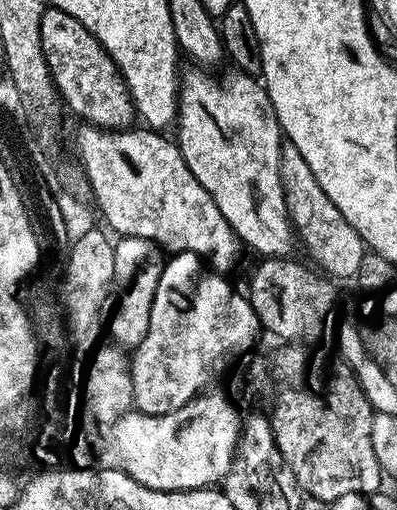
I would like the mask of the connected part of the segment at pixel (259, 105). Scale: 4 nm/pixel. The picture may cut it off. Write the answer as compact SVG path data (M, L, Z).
M191 68L179 83L179 112L177 145L189 172L197 176L201 188L221 208L221 216L233 228L244 247L252 246L259 256L287 256L297 246L297 235L287 214L287 201L281 176L281 148L285 135L279 129L273 104L266 89L252 75L230 72L223 79L210 78L203 68Z

